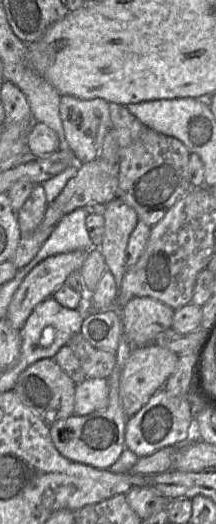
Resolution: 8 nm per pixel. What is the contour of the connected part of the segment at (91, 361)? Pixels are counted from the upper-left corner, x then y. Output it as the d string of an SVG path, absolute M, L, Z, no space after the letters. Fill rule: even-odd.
M79 332L71 337L68 345L79 359L87 378L108 378L116 364L115 352L92 346Z

